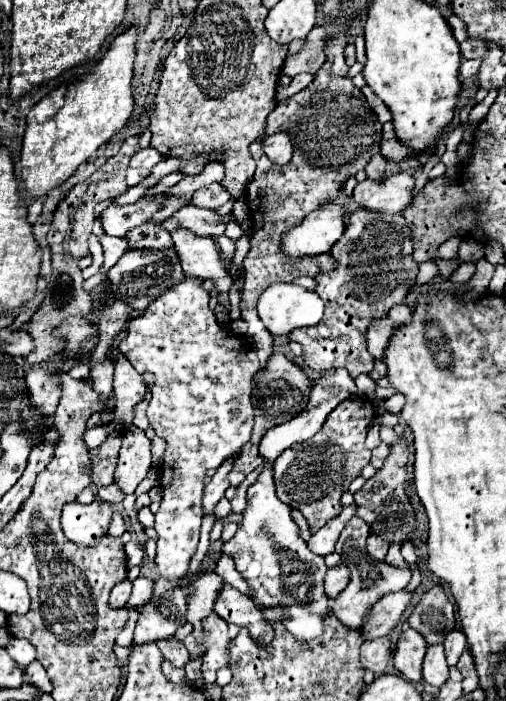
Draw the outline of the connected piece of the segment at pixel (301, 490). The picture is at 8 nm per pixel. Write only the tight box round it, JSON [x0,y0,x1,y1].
[274,398,376,532]

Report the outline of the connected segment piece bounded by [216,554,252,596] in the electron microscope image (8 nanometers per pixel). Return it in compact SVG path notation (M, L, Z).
M226 554L220 556L220 560L218 560L218 564L216 564L216 574L218 574L226 584L230 584L230 586L234 586L236 590L240 590L242 594L252 596L252 590L248 590L244 578L236 572L236 568L234 568L234 564L232 564L232 558L228 558Z

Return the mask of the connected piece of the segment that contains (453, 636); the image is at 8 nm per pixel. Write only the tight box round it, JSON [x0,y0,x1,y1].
[444,630,466,666]

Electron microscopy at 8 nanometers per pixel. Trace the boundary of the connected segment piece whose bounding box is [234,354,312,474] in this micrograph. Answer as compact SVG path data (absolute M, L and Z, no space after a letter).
M272 354L270 356L268 366L264 370L260 370L254 378L252 402L254 402L254 410L256 410L256 424L254 424L254 430L252 430L252 438L242 446L240 456L234 462L234 470L248 474L262 464L262 458L258 456L258 444L260 444L262 436L272 426L284 424L284 422L292 420L296 414L300 414L300 410L304 410L304 406L308 404L310 390L312 390L312 380L308 378L308 374L296 362L288 360L284 354Z

